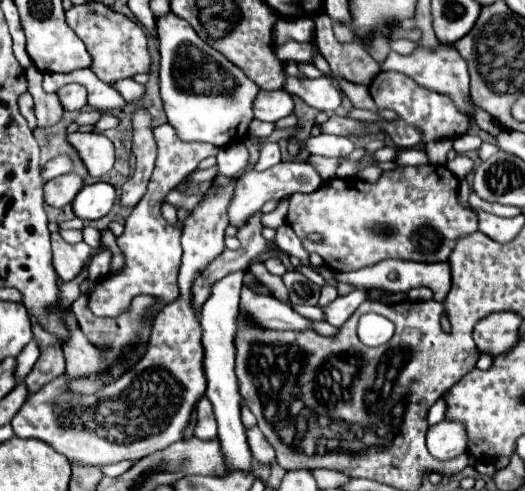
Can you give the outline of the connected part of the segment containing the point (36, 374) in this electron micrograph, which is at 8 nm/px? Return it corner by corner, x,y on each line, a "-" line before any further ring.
31,317
31,329
33,329
33,339
37,341
41,349
41,357
31,369
31,373
25,377
25,383
29,385
29,393
35,393
41,389
45,383
49,383
53,377
65,372
65,358
57,337
53,337
41,323
37,323
35,317

